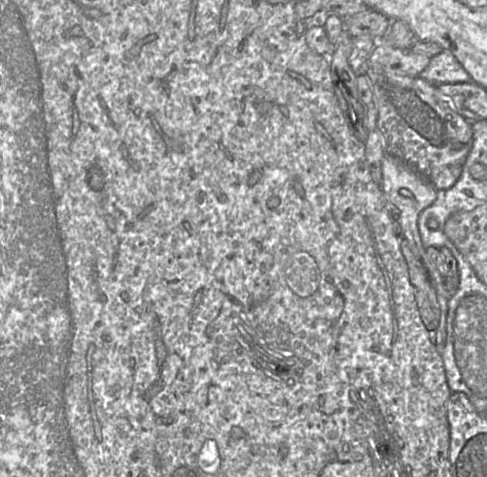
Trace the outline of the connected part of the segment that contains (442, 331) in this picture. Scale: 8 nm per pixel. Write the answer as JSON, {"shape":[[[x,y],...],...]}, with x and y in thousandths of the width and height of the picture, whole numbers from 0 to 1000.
{"shape":[[[875,518],[871,560],[879,585],[895,608],[906,644],[895,721],[897,736],[906,740],[918,709],[920,635],[938,608],[943,572],[936,549],[918,518]]]}

